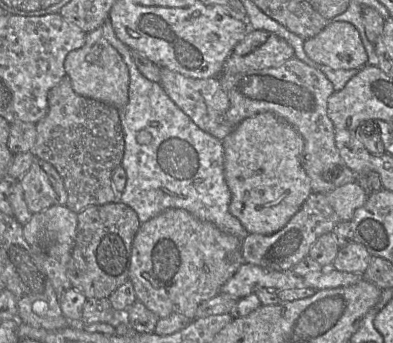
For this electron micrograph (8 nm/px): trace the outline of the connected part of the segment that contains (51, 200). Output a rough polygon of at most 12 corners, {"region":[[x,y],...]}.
{"region":[[35,158],[18,181],[32,214],[64,206],[63,179]]}

